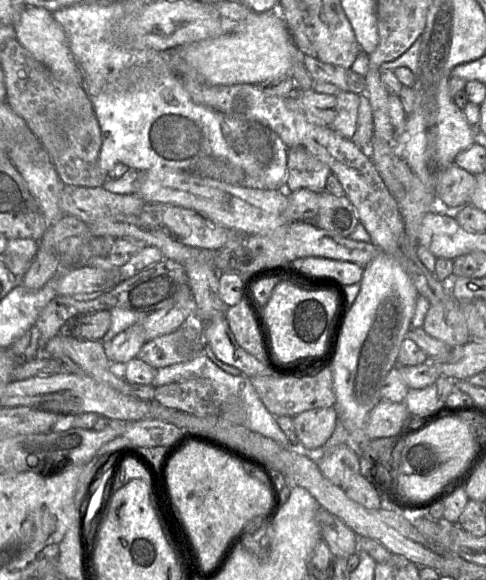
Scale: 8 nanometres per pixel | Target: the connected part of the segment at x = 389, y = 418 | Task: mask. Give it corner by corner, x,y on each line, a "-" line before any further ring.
381,400
370,412
365,432
369,439
395,437
402,423
412,417
406,405

